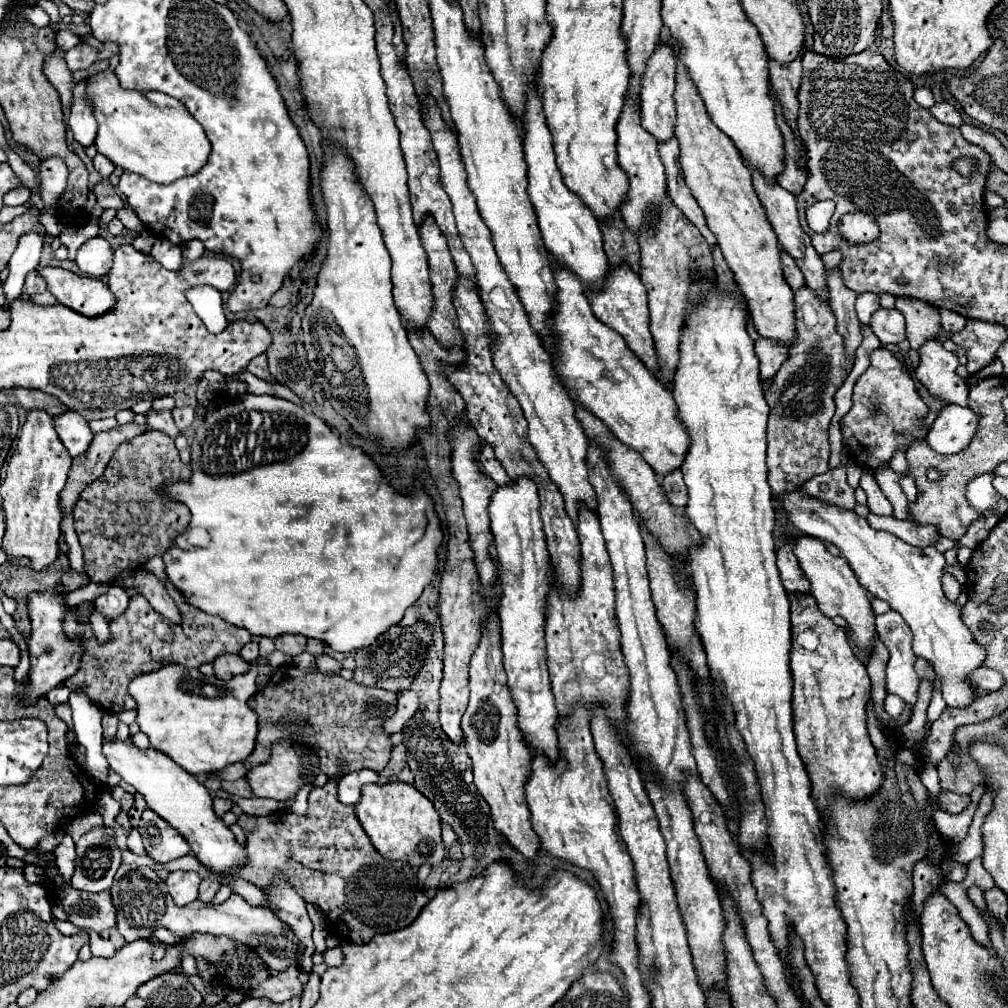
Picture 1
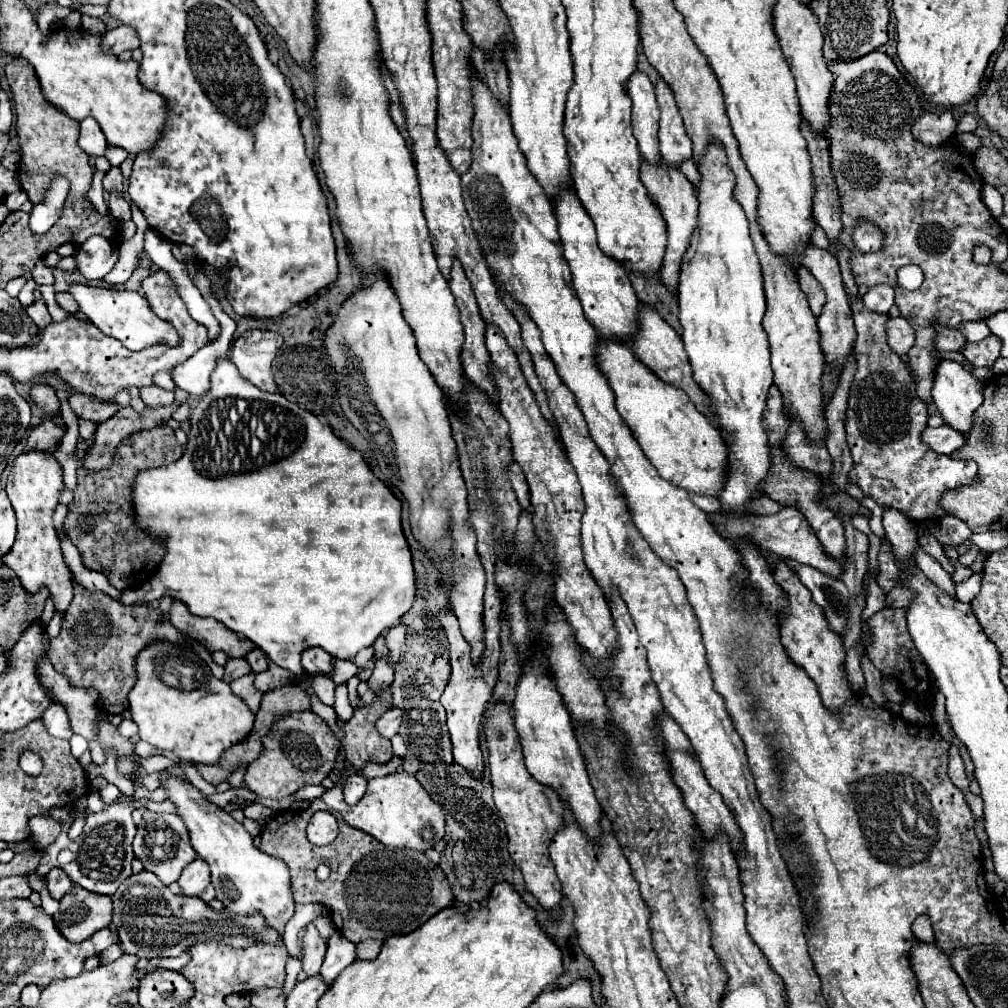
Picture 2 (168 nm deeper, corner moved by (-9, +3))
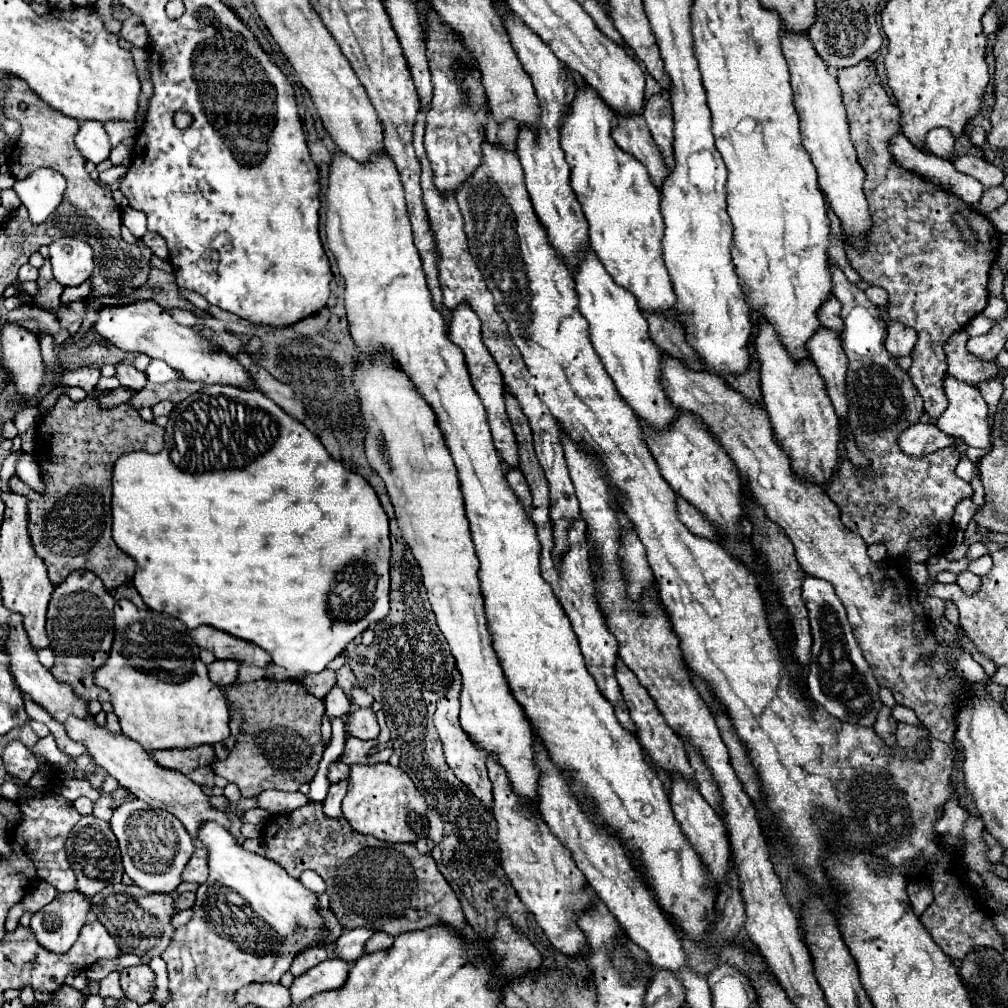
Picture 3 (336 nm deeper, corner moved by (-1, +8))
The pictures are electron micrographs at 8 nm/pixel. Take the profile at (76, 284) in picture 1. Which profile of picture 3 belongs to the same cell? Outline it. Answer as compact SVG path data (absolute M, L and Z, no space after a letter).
M140 300L120 306L102 306L96 310L96 314L98 320L94 322L94 330L124 352L146 354L150 358L164 360L166 364L182 372L182 376L190 382L236 384L240 388L254 388L248 372L242 368L240 362L230 362L222 352L212 354L210 344L204 344L204 340L200 340L196 332L192 332L192 328L176 324L174 318L152 300Z

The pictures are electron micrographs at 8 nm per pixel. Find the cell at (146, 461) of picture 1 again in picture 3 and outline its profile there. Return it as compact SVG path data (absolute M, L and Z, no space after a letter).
M62 394L54 410L48 416L40 418L36 430L38 438L34 454L42 470L46 496L38 496L18 476L10 478L10 488L28 496L30 500L28 516L36 552L40 552L40 558L48 564L48 574L54 584L62 584L62 580L74 570L90 570L100 576L104 588L112 592L120 584L130 582L136 570L136 560L122 552L112 540L112 470L116 460L126 452L162 452L164 428L142 420L142 416L134 408L128 408L128 404L106 410L100 408L94 398L74 402L66 394Z

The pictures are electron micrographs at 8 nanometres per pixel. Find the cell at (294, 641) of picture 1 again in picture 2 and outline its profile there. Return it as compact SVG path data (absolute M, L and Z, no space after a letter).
M308 649L302 655L302 669L308 675L328 675L328 677L332 677L332 673L334 673L332 657L324 649Z

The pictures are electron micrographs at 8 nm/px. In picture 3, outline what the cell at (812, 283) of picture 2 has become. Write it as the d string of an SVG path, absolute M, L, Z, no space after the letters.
M828 296L826 302L820 306L818 310L818 320L822 326L828 326L828 328L834 328L834 330L842 330L842 320L840 320L840 302L836 300L836 296Z

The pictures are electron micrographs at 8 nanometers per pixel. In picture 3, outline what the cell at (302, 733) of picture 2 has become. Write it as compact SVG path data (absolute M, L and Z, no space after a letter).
M260 678L240 686L228 686L226 698L242 712L242 726L234 750L226 760L214 762L214 772L234 782L244 798L256 796L262 790L276 788L296 792L304 782L310 782L324 754L320 722L324 702L312 696L300 682Z

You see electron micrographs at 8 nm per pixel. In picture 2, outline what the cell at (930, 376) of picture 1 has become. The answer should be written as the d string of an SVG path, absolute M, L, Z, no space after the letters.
M946 359L938 363L934 387L932 387L932 397L934 397L936 409L940 411L944 423L948 427L968 435L974 425L974 411L982 405L982 393L984 393L984 383L978 381L974 375L970 375L960 363L946 361Z

